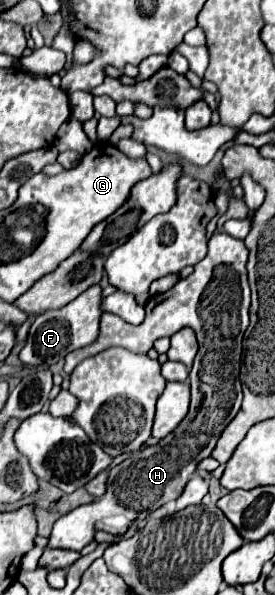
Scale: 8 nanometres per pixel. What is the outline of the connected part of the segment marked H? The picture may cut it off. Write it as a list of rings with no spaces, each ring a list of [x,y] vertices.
[[[215,232],[209,242],[207,256],[195,266],[193,274],[179,280],[165,294],[151,296],[145,304],[147,316],[139,326],[125,324],[119,316],[105,312],[101,316],[101,334],[99,338],[81,350],[69,352],[65,356],[65,374],[71,374],[73,368],[111,346],[121,346],[133,352],[147,354],[153,348],[153,342],[163,336],[173,336],[175,330],[191,326],[199,336],[199,360],[193,362],[189,372],[191,384],[191,410],[181,420],[181,424],[159,444],[153,444],[119,466],[109,470],[107,492],[97,498],[93,504],[79,506],[63,514],[49,536],[51,548],[83,550],[89,542],[95,540],[95,532],[103,530],[111,535],[122,535],[133,522],[145,520],[161,504],[181,496],[187,480],[197,468],[197,462],[207,458],[217,444],[223,428],[235,418],[241,408],[241,380],[239,380],[239,360],[241,360],[241,340],[249,326],[249,304],[251,290],[247,282],[247,256],[249,250],[243,240],[237,240],[225,232]]]

